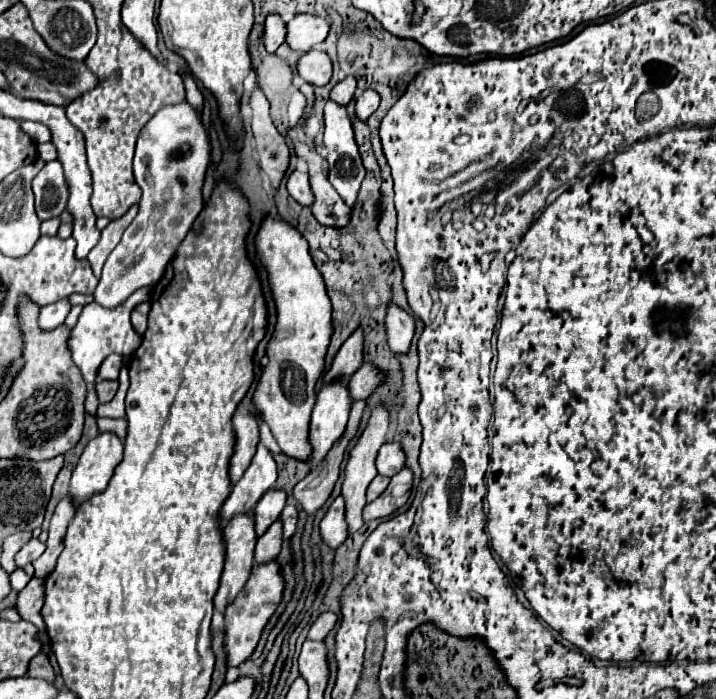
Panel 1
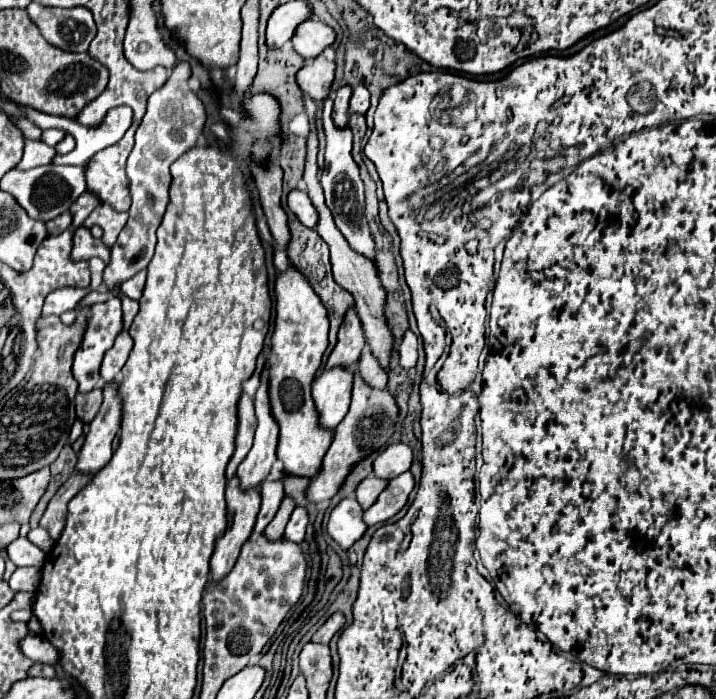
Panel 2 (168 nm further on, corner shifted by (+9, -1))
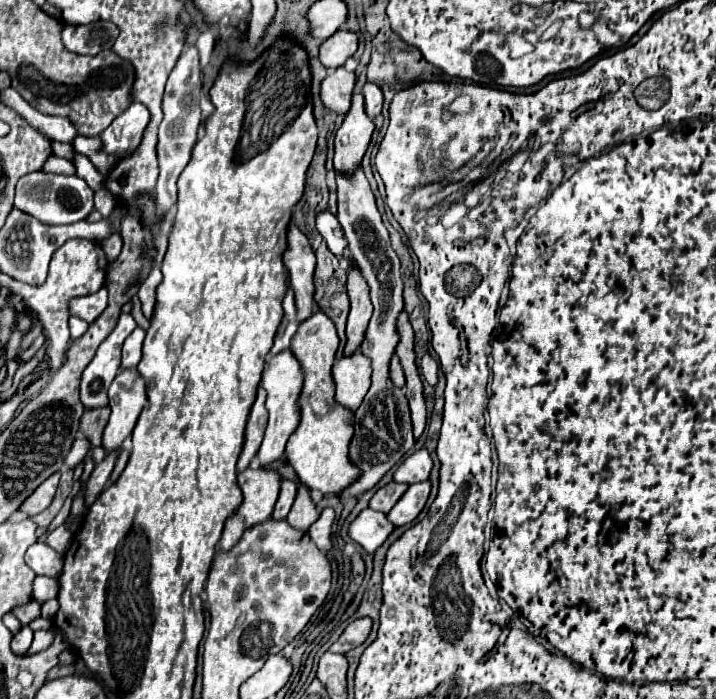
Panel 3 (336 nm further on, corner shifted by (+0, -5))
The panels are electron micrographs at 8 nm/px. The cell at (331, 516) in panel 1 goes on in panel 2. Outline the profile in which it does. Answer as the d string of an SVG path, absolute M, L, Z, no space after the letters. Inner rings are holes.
M344 498L330 514L330 522L328 522L328 534L344 548L348 550L354 542L358 542L364 532L366 532L366 524L362 520L362 506L358 504L356 498Z

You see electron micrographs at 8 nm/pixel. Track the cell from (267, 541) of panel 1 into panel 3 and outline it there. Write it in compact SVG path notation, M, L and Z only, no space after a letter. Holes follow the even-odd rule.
M299 486L297 490L297 498L295 498L295 504L291 508L291 512L287 514L287 522L289 526L297 528L297 530L303 530L307 532L307 528L319 518L319 512L317 512L317 506L313 504L313 500L309 498L309 490L307 486Z

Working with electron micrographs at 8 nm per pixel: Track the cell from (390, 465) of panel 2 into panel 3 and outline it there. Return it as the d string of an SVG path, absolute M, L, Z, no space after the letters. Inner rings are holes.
M425 448L413 452L409 458L405 458L395 474L393 474L393 480L395 482L405 482L405 484L413 484L413 482L421 482L421 480L427 480L429 478L429 472L433 468L433 462L429 458L429 452Z

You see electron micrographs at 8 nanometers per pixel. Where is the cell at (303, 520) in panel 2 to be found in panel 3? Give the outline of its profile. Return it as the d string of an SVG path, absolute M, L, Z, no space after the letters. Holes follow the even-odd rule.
M325 508L321 512L321 516L317 518L317 522L313 522L307 530L309 538L317 544L317 548L321 552L327 552L331 548L331 540L329 540L329 534L331 534L331 524L333 524L333 518L335 518L335 512L333 508Z

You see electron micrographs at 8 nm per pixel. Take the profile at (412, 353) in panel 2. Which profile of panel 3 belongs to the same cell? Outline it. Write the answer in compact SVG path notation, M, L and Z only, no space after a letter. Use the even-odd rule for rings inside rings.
M425 352L425 356L421 358L421 374L423 374L423 378L425 378L431 386L437 384L437 370L439 370L437 362L429 356L429 352Z

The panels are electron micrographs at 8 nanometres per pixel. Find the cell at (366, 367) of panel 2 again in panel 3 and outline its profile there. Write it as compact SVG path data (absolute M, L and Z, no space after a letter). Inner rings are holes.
M393 356L391 362L389 362L389 378L391 378L391 382L393 382L397 388L405 386L403 370L401 370L401 366L399 366L399 358L397 358L397 356Z

